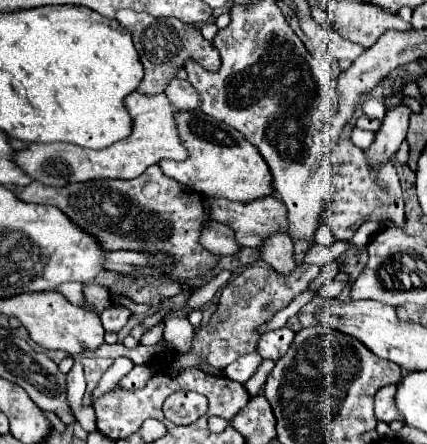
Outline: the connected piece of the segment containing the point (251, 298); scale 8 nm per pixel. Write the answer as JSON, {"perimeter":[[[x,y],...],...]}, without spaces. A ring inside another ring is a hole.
{"perimeter":[[[259,265],[245,267],[237,277],[233,277],[221,291],[221,299],[217,305],[217,311],[211,315],[209,323],[203,325],[197,331],[197,337],[193,341],[193,351],[183,355],[177,355],[175,369],[183,367],[199,367],[199,363],[205,359],[209,365],[225,369],[229,363],[239,359],[241,355],[253,353],[259,341],[257,327],[269,323],[273,315],[281,309],[285,309],[299,293],[303,293],[313,279],[317,279],[321,273],[319,265],[297,265],[291,273],[273,273],[273,269],[265,269]]]}

